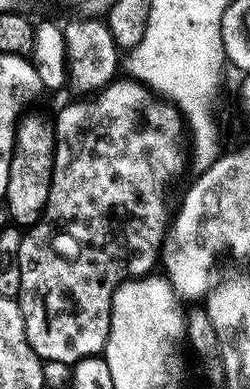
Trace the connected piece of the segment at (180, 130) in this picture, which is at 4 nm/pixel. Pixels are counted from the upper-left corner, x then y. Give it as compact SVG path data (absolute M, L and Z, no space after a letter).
M131 79L113 80L93 99L76 99L73 105L68 105L57 117L54 117L56 131L56 158L52 168L52 182L50 183L50 195L46 199L46 207L43 215L35 225L31 226L21 236L20 250L18 251L18 263L22 271L22 283L18 304L22 311L22 319L26 327L26 339L30 347L37 353L44 363L55 363L57 366L75 366L77 361L87 357L95 357L103 354L106 347L106 339L110 335L110 319L112 318L112 297L116 294L116 288L123 285L129 279L146 277L157 268L162 257L162 250L166 245L166 234L170 229L170 211L164 202L164 192L172 181L172 176L180 169L180 140L186 137L186 122L180 112L170 103L165 103L157 98L156 94L146 85Z

